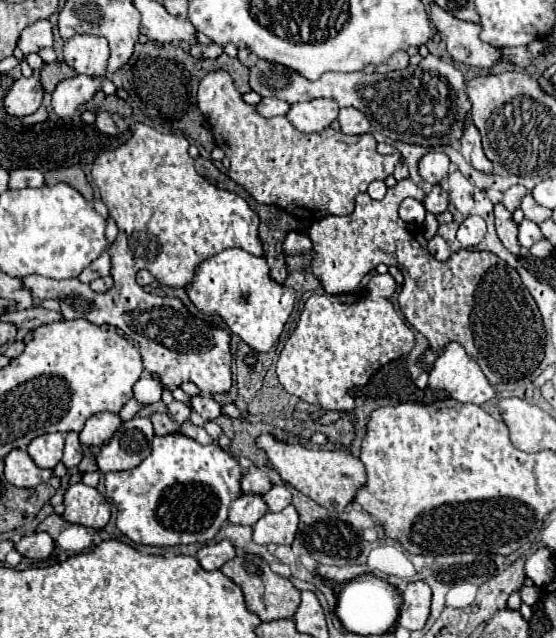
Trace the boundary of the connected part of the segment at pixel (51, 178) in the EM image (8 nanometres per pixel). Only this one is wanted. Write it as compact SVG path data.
M72 166L72 168L56 168L52 172L46 172L44 174L46 178L46 186L54 186L58 182L64 182L64 184L70 184L72 188L76 188L88 202L92 202L92 188L82 172L80 166Z

